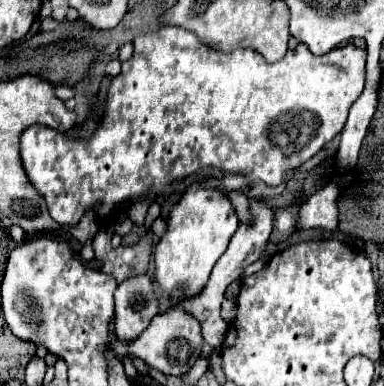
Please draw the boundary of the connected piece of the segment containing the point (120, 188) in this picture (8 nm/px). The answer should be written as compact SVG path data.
M164 27L158 31L142 33L134 39L134 55L126 63L122 63L120 75L116 75L112 79L110 89L108 89L108 103L104 109L104 119L98 125L98 129L94 131L92 139L86 139L86 141L68 139L66 135L62 135L50 127L32 125L22 133L22 143L20 143L22 163L28 173L30 183L44 195L52 219L56 219L58 223L66 223L66 225L78 225L78 221L84 217L84 213L88 209L94 209L98 221L106 223L112 217L114 207L120 207L122 203L130 201L132 197L160 193L172 181L184 179L202 167L218 167L222 171L240 173L240 175L248 177L250 181L264 181L266 185L280 185L284 173L300 167L304 161L314 157L326 143L330 143L344 129L346 119L348 119L348 109L360 97L360 93L364 91L364 85L366 85L366 49L358 49L352 43L348 43L344 47L336 47L328 55L322 55L322 57L312 55L308 51L308 47L304 47L304 43L300 43L296 49L288 49L284 59L268 65L268 61L252 49L236 49L232 53L222 53L212 47L206 47L194 33L184 31L182 27Z

